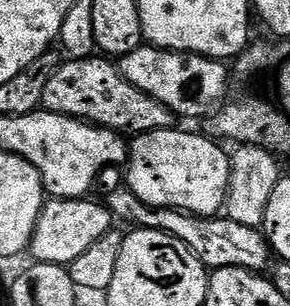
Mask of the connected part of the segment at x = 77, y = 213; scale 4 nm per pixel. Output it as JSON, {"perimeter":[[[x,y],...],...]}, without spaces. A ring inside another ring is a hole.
{"perimeter":[[[59,197],[43,204],[28,250],[29,256],[34,256],[35,262],[69,267],[79,255],[88,251],[88,247],[92,247],[92,243],[96,243],[96,239],[100,239],[100,235],[111,232],[113,225],[110,224],[115,224],[116,218],[101,200],[90,200]]]}

